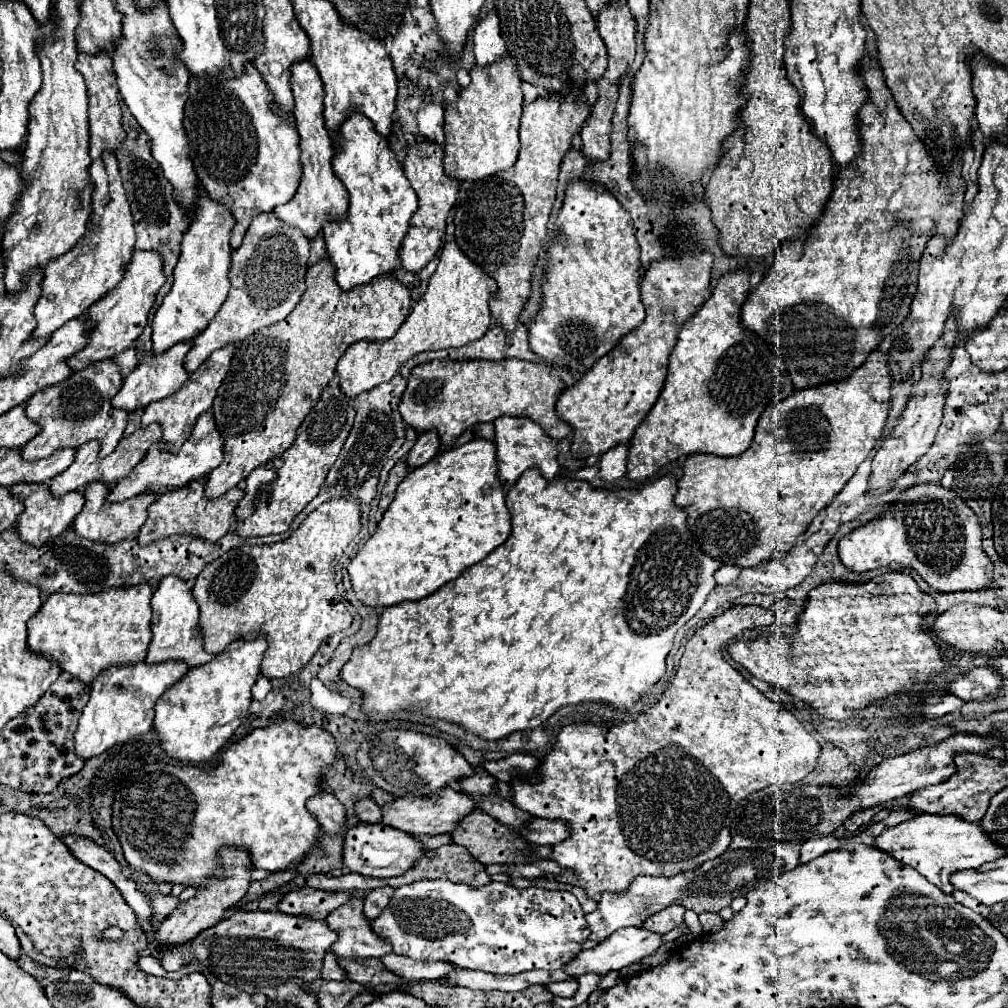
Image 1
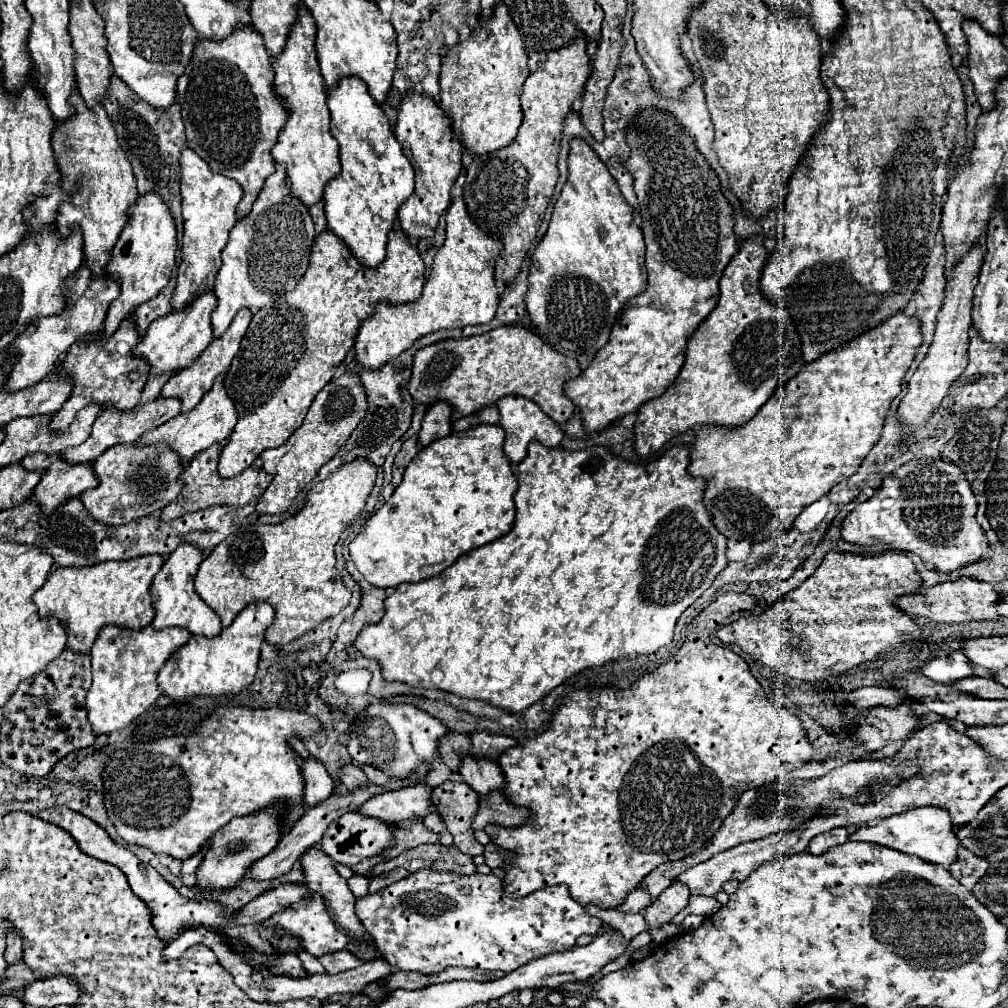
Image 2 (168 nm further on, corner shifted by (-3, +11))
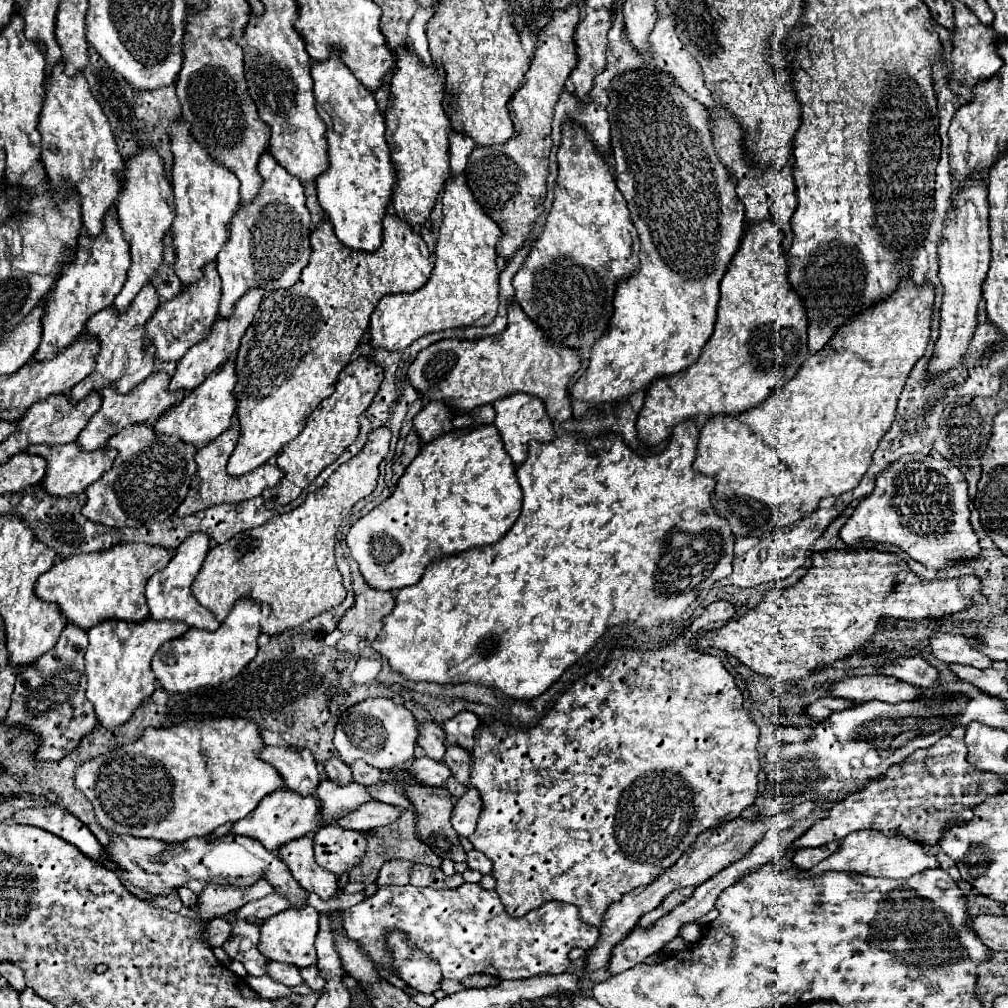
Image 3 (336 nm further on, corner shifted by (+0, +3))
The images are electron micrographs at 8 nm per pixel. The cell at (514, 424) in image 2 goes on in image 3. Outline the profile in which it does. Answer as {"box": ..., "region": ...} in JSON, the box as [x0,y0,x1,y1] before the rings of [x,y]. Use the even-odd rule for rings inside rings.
{"box":[494,393,556,465],"region":[[[516,393],[512,397],[504,397],[504,399],[500,399],[500,401],[494,403],[494,409],[496,409],[496,421],[494,421],[494,425],[500,431],[504,447],[508,451],[508,455],[512,457],[514,465],[522,465],[526,461],[528,443],[532,439],[536,439],[540,443],[548,443],[548,441],[556,439],[556,433],[552,429],[550,417],[546,415],[544,403],[540,399],[536,399],[536,397],[532,397],[532,395]]]}

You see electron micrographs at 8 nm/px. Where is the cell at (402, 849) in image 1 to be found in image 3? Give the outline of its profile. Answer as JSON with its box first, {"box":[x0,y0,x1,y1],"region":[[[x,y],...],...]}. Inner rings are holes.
{"box":[314,825,368,877],"region":[[[326,825],[318,837],[314,837],[316,863],[338,877],[348,873],[366,855],[368,841],[364,833],[350,831],[340,825]]]}

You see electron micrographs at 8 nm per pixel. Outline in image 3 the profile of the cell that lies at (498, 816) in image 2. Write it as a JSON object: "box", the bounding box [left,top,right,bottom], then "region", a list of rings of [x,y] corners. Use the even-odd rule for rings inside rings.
{"box":[452,787,482,837],"region":[[[470,787],[456,801],[456,807],[452,813],[452,827],[456,829],[458,835],[470,837],[470,833],[474,833],[476,829],[476,819],[480,813],[482,813],[482,797],[474,787]]]}

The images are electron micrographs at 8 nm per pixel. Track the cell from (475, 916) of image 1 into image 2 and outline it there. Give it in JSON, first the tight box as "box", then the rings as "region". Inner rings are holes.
{"box":[355,869,603,973],"region":[[[421,869],[409,873],[405,879],[365,897],[355,899],[355,913],[375,941],[381,955],[399,971],[407,973],[439,973],[447,967],[479,967],[485,971],[501,969],[505,973],[519,965],[539,959],[547,953],[573,949],[579,935],[597,937],[603,921],[591,917],[569,893],[565,885],[539,889],[527,897],[511,899],[503,893],[503,883],[493,873],[481,875],[453,875],[435,869]]]}

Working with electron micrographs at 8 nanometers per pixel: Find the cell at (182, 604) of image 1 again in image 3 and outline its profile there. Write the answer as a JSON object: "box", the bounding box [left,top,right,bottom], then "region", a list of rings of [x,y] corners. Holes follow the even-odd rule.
{"box":[146,533,220,631],"region":[[[206,533],[190,535],[174,551],[174,557],[170,559],[170,563],[162,571],[158,571],[156,575],[150,577],[150,581],[146,585],[146,601],[148,601],[148,607],[150,607],[152,619],[156,619],[156,621],[166,621],[166,619],[184,621],[188,627],[206,629],[206,631],[216,631],[220,627],[220,623],[214,619],[214,615],[206,607],[202,607],[190,591],[190,585],[192,585],[194,577],[198,575],[204,559],[206,559],[206,553],[210,549],[208,543],[210,543],[210,539],[206,537]]]}

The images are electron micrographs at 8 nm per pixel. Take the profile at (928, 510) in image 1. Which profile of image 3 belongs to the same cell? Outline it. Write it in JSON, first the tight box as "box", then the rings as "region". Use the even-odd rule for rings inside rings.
{"box":[840,453,980,569],"region":[[[922,453],[906,455],[894,461],[890,469],[882,471],[876,477],[876,487],[872,495],[860,501],[860,505],[854,509],[852,517],[840,529],[840,539],[850,547],[862,539],[872,543],[890,543],[900,547],[914,561],[922,563],[928,569],[944,569],[956,563],[970,561],[980,555],[978,537],[970,525],[968,503],[970,503],[968,483],[964,479],[964,473],[958,467],[954,467],[946,459],[934,459],[932,455],[922,455]]]}

